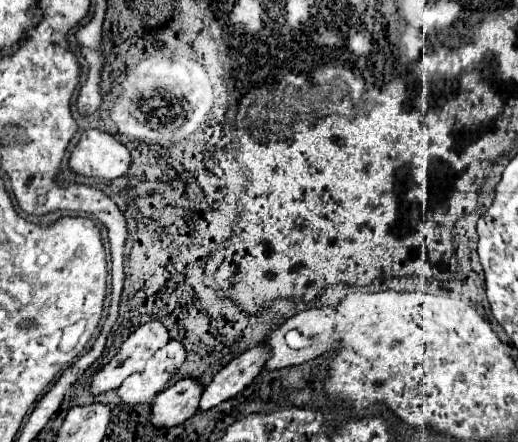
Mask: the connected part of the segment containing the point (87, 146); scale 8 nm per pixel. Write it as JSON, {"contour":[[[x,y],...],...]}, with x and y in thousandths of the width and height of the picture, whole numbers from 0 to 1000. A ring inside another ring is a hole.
{"contour":[[[172,290],[133,353],[133,385],[187,407],[218,407],[249,385],[253,348],[214,303]]]}

